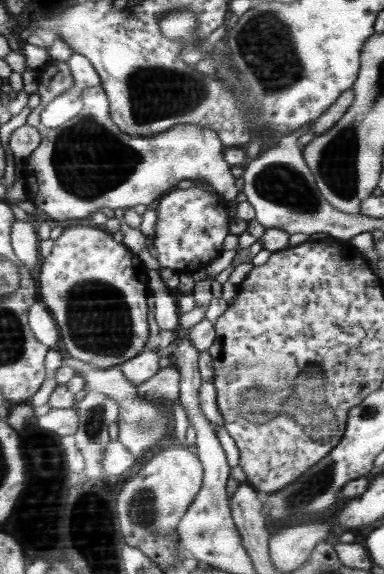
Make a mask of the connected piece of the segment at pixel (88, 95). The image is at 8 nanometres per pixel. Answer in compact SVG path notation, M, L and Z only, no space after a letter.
M51 60L48 61L44 66L43 70L40 71L39 75L39 94L41 96L41 104L35 108L35 110L28 116L28 124L33 127L37 127L43 135L43 142L41 146L27 159L25 164L20 168L20 175L25 179L27 185L30 189L30 198L38 208L43 210L47 215L56 220L71 220L71 218L87 218L87 216L92 217L96 212L99 212L101 208L111 208L113 210L117 210L117 208L133 208L133 206L137 206L137 204L153 204L153 202L157 202L159 198L163 199L164 195L167 195L171 191L175 190L177 187L177 183L183 179L193 179L193 180L206 180L206 182L211 185L215 191L219 193L219 195L224 196L225 200L233 201L233 198L237 196L237 188L235 188L235 178L233 178L233 174L231 174L231 170L229 170L229 163L226 160L223 160L223 145L224 143L220 140L217 132L215 132L212 128L209 127L201 127L193 124L183 124L179 127L173 127L171 131L167 131L161 133L160 135L156 135L155 137L146 137L146 136L133 136L124 131L117 122L113 121L112 118L112 102L109 98L108 92L105 90L103 85L95 86L93 88L88 88L83 92L83 102L85 105L85 111L83 111L80 116L73 118L73 120L67 122L65 125L59 128L47 128L42 124L42 115L45 111L45 107L48 104L51 104L55 98L59 98L61 94L65 94L65 92L69 92L73 86L75 86L75 78L73 78L73 71L70 67L70 64L65 61L60 60Z

